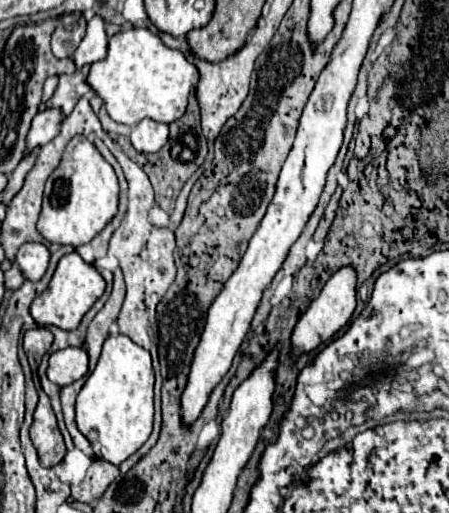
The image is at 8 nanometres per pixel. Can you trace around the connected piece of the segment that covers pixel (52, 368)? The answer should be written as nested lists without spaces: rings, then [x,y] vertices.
[[[85,348],[57,350],[49,356],[47,376],[57,386],[67,386],[87,374],[87,364],[89,364],[89,356]]]

